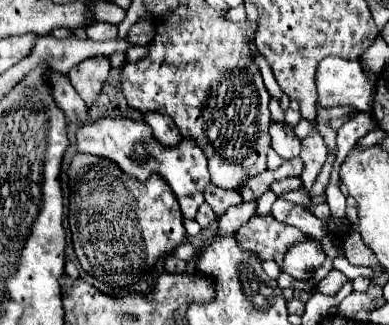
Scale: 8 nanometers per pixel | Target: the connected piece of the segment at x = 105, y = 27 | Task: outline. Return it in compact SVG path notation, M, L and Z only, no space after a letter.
M93 23L85 31L91 41L105 41L105 39L117 37L117 25L111 25L111 23Z

